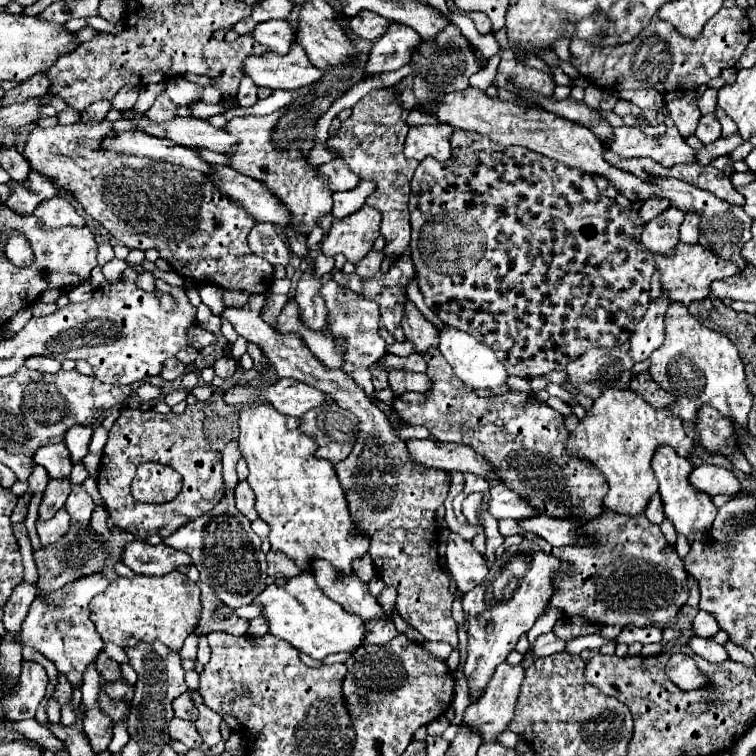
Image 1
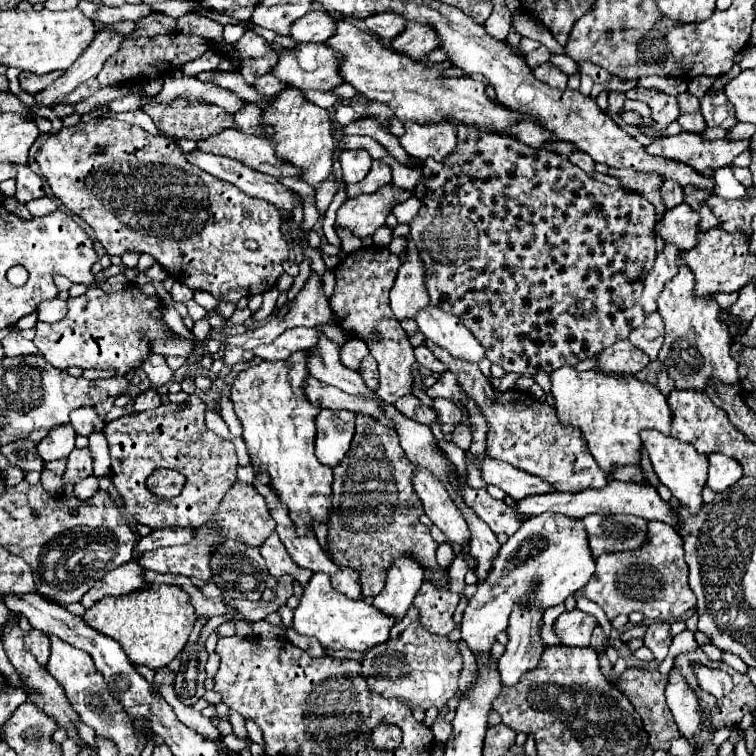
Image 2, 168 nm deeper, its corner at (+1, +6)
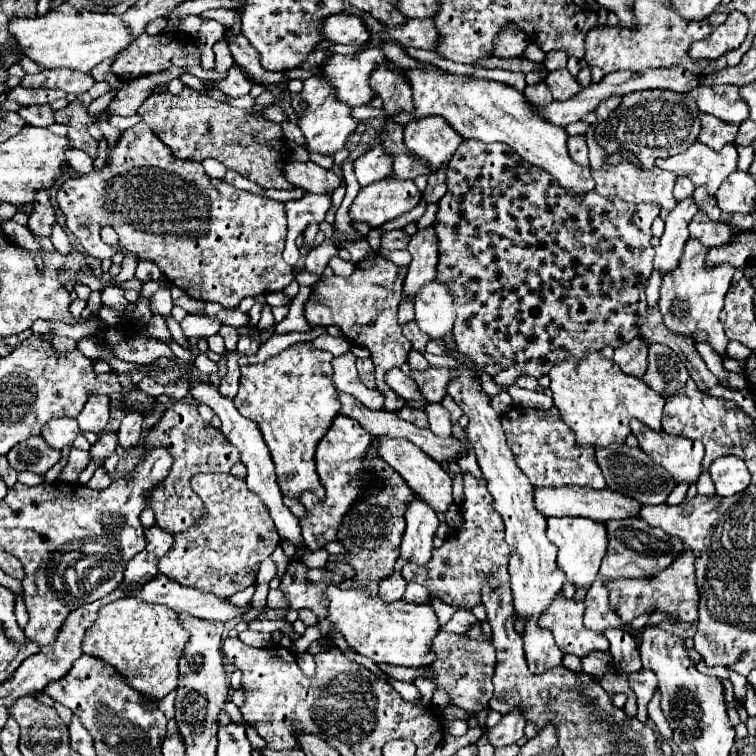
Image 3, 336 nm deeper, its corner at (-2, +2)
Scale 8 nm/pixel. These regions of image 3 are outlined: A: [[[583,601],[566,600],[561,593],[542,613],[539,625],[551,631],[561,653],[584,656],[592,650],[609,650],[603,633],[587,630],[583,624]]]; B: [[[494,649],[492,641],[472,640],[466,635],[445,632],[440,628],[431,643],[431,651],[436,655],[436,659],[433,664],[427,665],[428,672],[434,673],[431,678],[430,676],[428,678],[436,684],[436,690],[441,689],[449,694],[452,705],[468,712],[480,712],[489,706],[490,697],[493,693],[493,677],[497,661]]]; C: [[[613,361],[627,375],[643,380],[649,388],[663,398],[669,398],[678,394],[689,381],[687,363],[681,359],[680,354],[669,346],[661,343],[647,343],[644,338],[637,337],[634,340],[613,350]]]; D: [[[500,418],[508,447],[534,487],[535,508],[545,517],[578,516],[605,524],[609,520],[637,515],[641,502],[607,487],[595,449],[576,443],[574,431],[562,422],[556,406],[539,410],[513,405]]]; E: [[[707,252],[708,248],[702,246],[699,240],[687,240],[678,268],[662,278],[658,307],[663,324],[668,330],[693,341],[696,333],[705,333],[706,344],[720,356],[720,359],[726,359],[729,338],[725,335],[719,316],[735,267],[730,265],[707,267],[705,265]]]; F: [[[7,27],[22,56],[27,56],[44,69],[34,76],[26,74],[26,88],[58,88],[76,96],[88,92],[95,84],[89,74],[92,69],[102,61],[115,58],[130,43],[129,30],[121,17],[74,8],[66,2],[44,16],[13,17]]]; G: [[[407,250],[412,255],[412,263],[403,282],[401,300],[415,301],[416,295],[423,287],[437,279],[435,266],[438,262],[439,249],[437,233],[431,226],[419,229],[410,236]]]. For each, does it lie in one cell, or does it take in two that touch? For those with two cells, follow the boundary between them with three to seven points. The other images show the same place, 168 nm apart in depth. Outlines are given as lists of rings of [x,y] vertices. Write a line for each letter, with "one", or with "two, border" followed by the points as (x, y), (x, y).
A: one
B: one
C: two, border (650, 344), (647, 347), (647, 366), (641, 378)
D: two, border (534, 487), (557, 487), (564, 485), (582, 485), (594, 489), (606, 487)
E: one
F: two, border (44, 70), (61, 67), (88, 73)
G: one

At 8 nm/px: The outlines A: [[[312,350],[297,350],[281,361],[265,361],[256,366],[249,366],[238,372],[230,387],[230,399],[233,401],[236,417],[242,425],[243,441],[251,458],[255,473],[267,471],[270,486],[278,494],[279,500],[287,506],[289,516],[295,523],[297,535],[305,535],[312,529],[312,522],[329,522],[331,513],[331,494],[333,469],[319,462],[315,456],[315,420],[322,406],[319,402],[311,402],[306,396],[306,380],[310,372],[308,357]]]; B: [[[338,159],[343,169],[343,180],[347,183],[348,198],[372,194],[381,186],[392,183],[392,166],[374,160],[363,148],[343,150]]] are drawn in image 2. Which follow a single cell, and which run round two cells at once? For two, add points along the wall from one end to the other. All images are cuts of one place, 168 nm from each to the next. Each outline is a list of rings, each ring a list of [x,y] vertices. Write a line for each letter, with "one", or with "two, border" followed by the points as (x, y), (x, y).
A: one
B: two, border (374, 160), (369, 170), (359, 181), (347, 185)

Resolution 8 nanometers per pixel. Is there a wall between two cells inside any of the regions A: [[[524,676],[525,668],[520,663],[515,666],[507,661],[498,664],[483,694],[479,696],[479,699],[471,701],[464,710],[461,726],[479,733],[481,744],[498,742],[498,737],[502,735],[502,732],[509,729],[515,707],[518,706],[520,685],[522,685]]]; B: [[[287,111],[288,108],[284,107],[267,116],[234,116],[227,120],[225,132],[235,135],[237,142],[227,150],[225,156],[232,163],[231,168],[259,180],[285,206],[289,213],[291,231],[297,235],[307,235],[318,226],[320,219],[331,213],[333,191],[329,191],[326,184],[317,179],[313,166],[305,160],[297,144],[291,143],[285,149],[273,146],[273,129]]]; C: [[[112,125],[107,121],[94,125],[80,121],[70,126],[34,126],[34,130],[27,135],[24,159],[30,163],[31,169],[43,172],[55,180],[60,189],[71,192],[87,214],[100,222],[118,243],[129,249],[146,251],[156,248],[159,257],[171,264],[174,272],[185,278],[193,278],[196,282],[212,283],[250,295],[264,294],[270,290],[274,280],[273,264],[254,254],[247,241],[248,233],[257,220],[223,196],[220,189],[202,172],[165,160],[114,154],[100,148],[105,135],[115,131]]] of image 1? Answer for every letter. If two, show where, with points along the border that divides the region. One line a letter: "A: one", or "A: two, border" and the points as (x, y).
A: one
B: one
C: one

